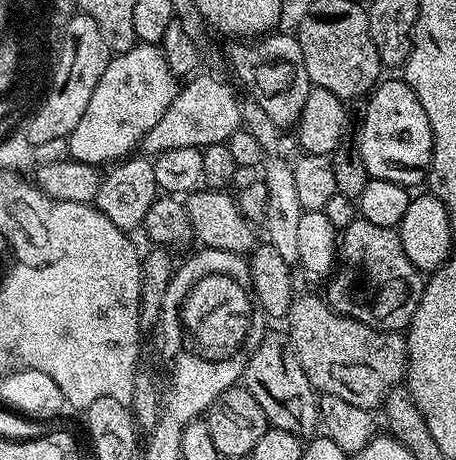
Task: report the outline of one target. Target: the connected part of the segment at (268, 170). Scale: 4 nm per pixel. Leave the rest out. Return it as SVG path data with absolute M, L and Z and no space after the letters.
M248 100L242 106L242 122L246 129L251 132L258 144L262 144L265 157L262 163L262 180L268 188L268 199L266 200L266 212L262 219L262 234L266 237L267 245L273 246L278 252L278 256L282 256L282 260L286 260L290 264L299 263L298 256L298 220L302 213L298 204L298 192L294 189L294 172L292 171L292 162L284 158L272 158L272 153L280 146L281 131L270 120L270 116L266 116L266 112L262 112L262 108L254 100Z

